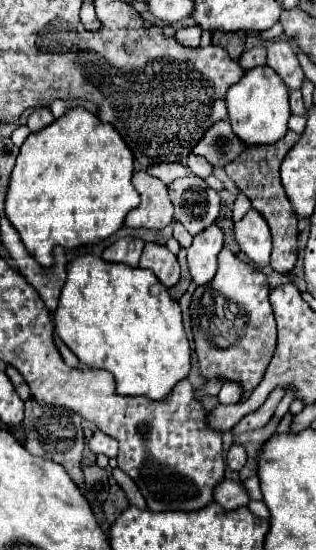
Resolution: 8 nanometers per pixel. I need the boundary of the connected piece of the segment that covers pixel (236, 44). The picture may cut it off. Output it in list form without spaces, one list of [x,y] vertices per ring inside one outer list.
[[[215,31],[213,33],[213,43],[227,49],[227,53],[237,61],[245,49],[245,33],[223,33],[223,31]]]

